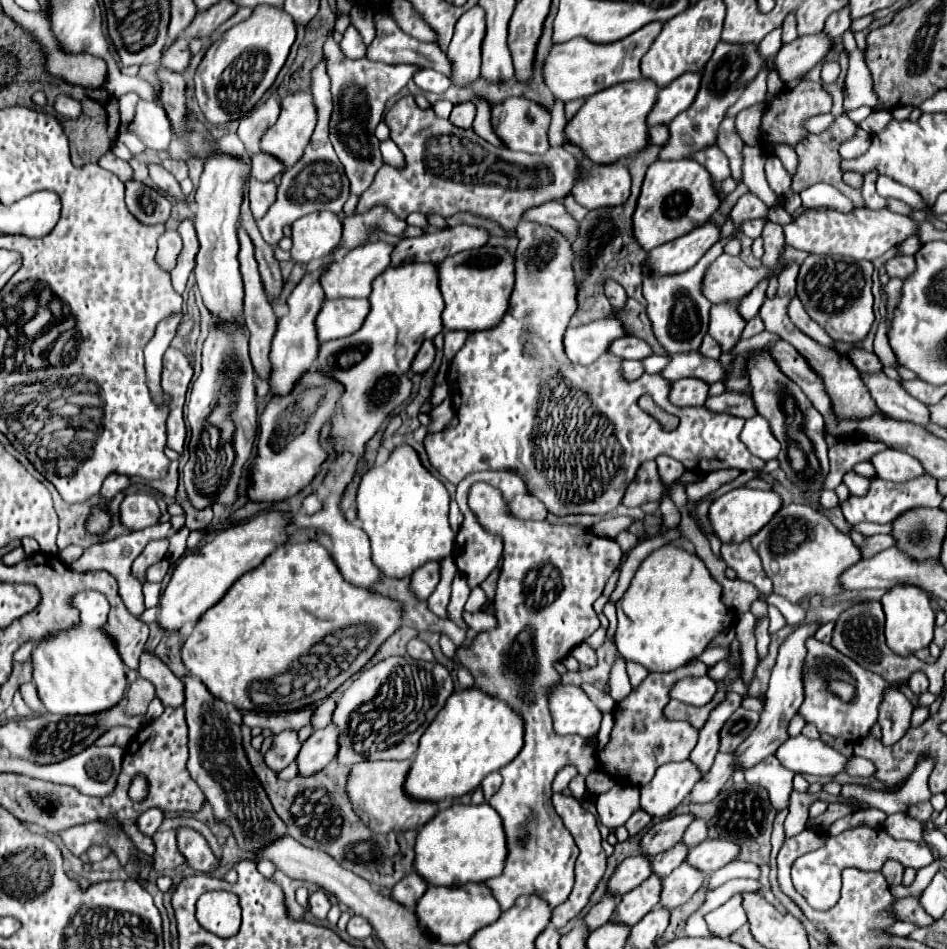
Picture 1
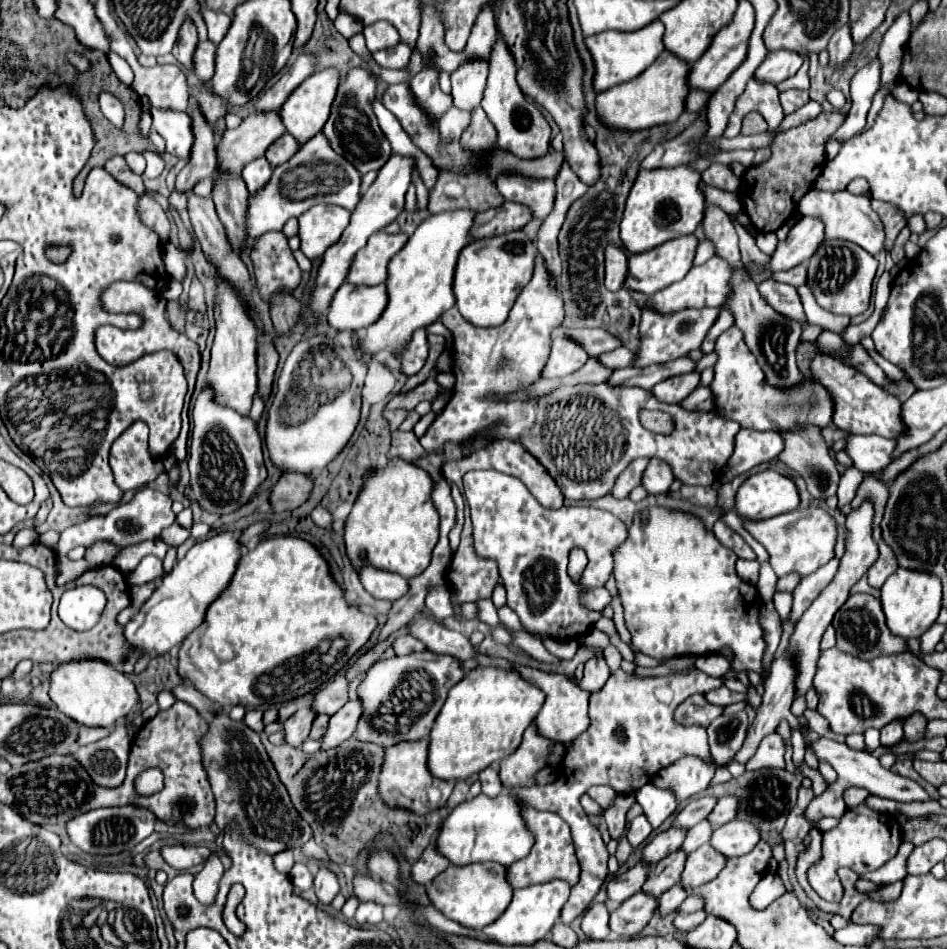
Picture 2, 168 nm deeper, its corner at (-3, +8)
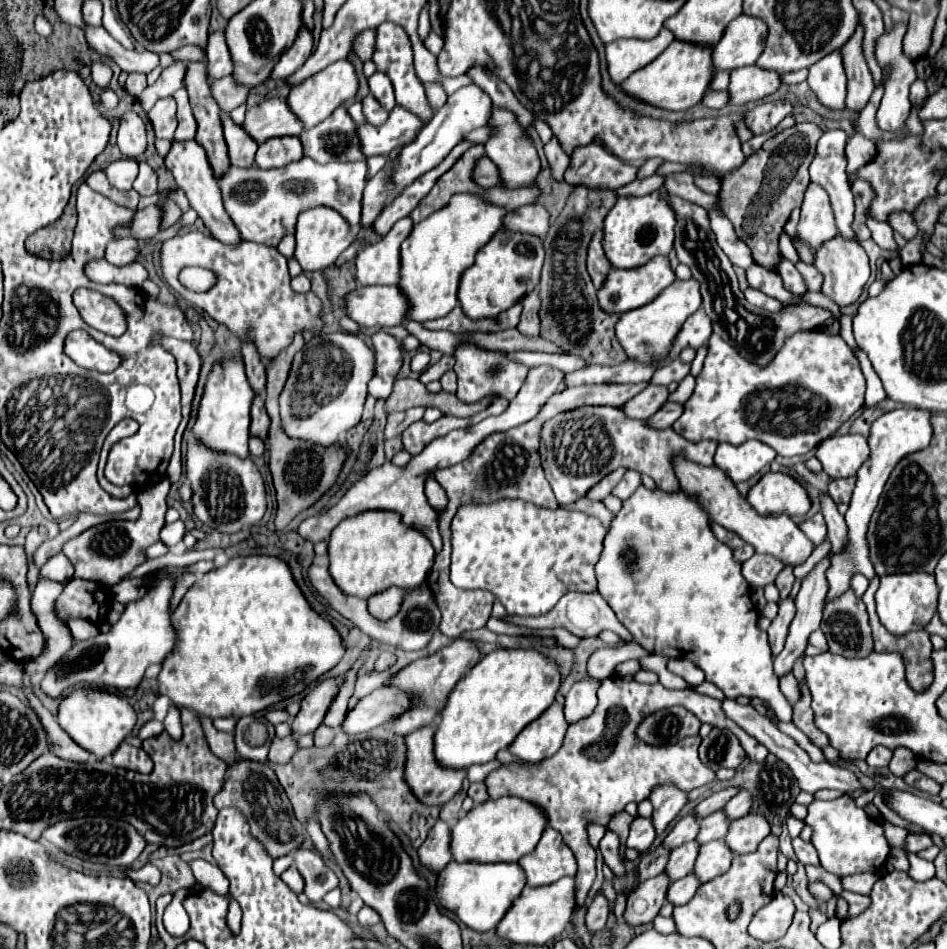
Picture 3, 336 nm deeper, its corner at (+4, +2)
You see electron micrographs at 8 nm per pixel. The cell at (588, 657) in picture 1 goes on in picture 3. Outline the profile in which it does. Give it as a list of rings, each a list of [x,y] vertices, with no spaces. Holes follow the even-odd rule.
[[[589,677],[571,687],[565,695],[565,721],[577,723],[583,717],[589,717],[597,705],[597,687],[601,681]]]

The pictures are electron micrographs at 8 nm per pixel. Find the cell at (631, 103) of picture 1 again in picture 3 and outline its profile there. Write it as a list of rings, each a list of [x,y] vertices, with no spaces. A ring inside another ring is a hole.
[[[673,41],[673,45],[669,45],[669,49],[665,49],[665,53],[661,53],[661,57],[657,57],[657,61],[653,61],[653,65],[647,65],[645,69],[633,73],[633,77],[629,77],[629,81],[621,83],[621,87],[663,109],[671,109],[671,111],[685,111],[693,105],[697,105],[703,95],[707,93],[711,81],[713,81],[713,47],[707,45],[693,45],[687,41]]]

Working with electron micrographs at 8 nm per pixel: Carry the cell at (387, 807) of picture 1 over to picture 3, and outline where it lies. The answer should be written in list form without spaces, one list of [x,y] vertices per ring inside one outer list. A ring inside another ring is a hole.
[[[425,725],[413,733],[407,735],[407,765],[405,765],[405,781],[417,795],[417,799],[425,805],[443,805],[447,803],[459,789],[463,779],[467,777],[467,771],[461,769],[449,769],[441,767],[439,761],[435,761],[433,753],[433,735],[435,735],[435,725]]]

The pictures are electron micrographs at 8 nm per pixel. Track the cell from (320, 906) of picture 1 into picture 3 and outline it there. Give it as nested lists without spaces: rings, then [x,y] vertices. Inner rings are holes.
[[[311,849],[295,851],[295,867],[305,879],[305,895],[311,899],[311,903],[319,903],[327,891],[339,885],[337,875],[325,865],[321,855]]]

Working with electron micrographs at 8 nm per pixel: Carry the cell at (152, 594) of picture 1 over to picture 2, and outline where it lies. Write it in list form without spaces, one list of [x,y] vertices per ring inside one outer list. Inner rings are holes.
[[[144,583],[144,585],[140,585],[140,587],[132,587],[132,589],[130,589],[132,603],[134,603],[136,607],[144,605],[146,599],[150,599],[150,595],[152,595],[154,589],[156,589],[156,583]]]

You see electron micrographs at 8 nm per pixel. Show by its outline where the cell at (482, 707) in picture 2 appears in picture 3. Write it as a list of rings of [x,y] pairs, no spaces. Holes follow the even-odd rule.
[[[495,649],[487,653],[449,693],[447,705],[443,709],[441,723],[435,733],[435,757],[441,765],[451,769],[469,769],[475,763],[493,761],[497,751],[509,747],[513,739],[535,721],[545,709],[551,707],[555,695],[561,687],[561,673],[555,661],[547,659],[535,649]]]

